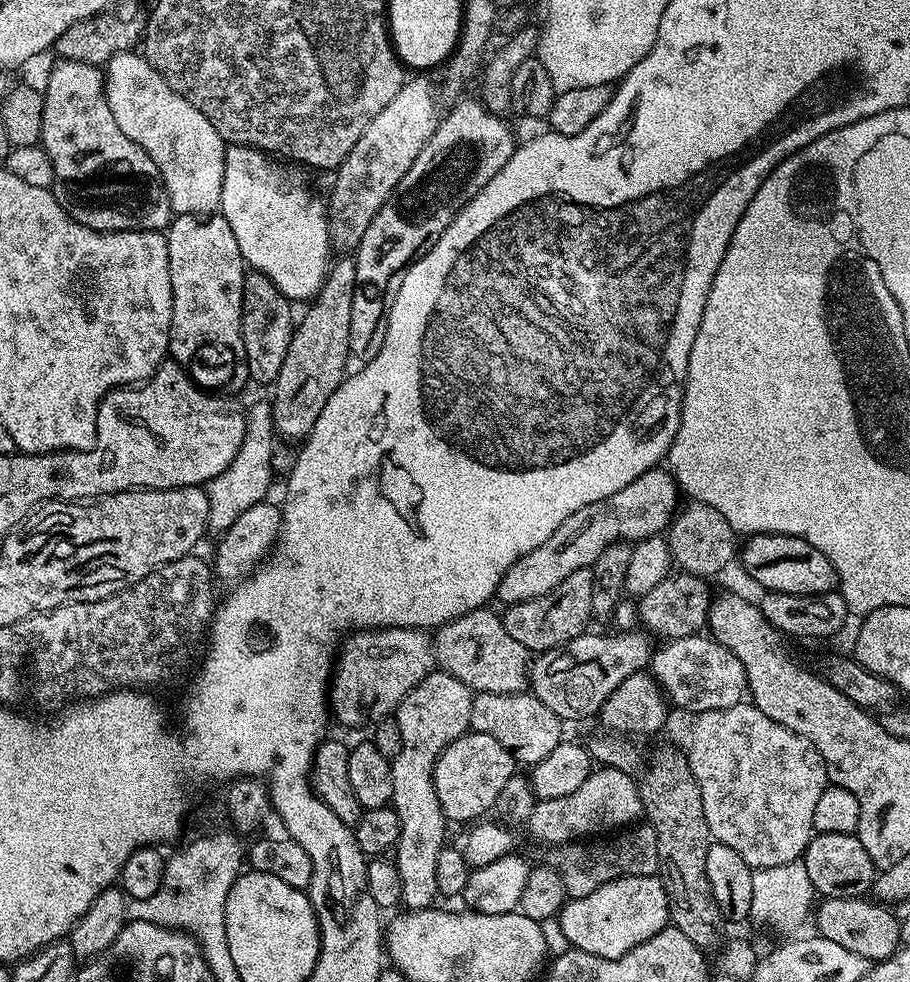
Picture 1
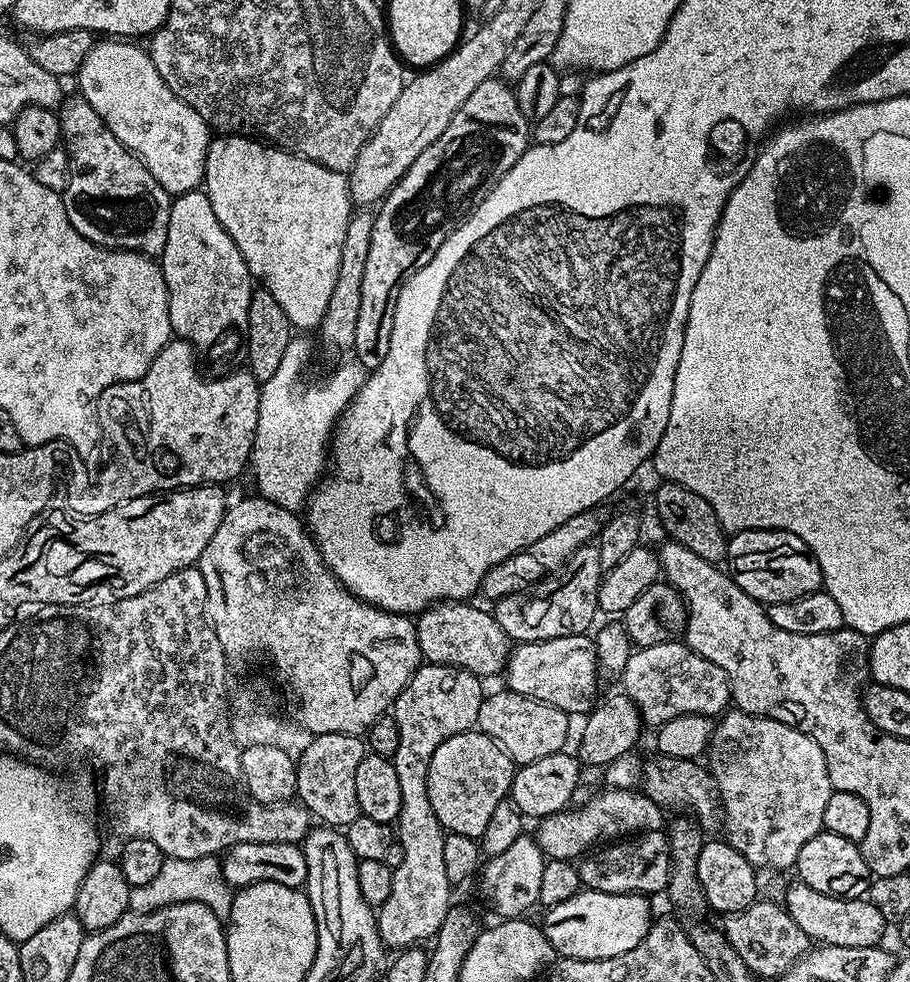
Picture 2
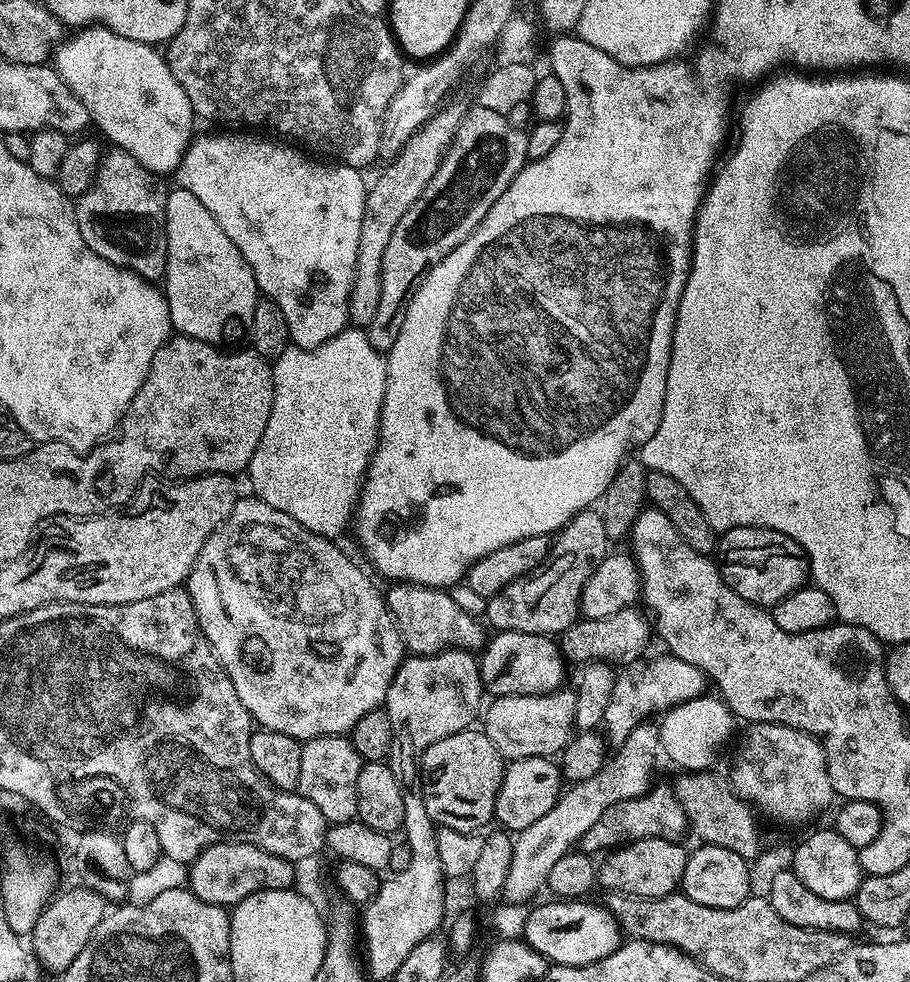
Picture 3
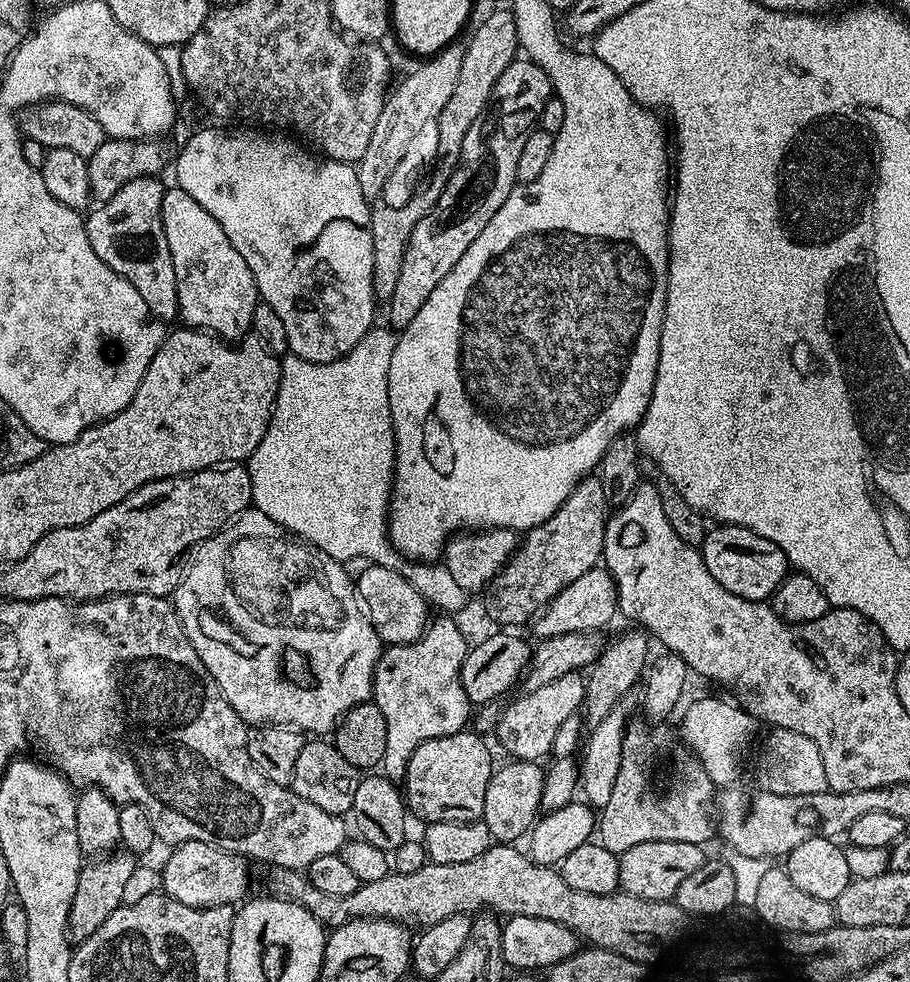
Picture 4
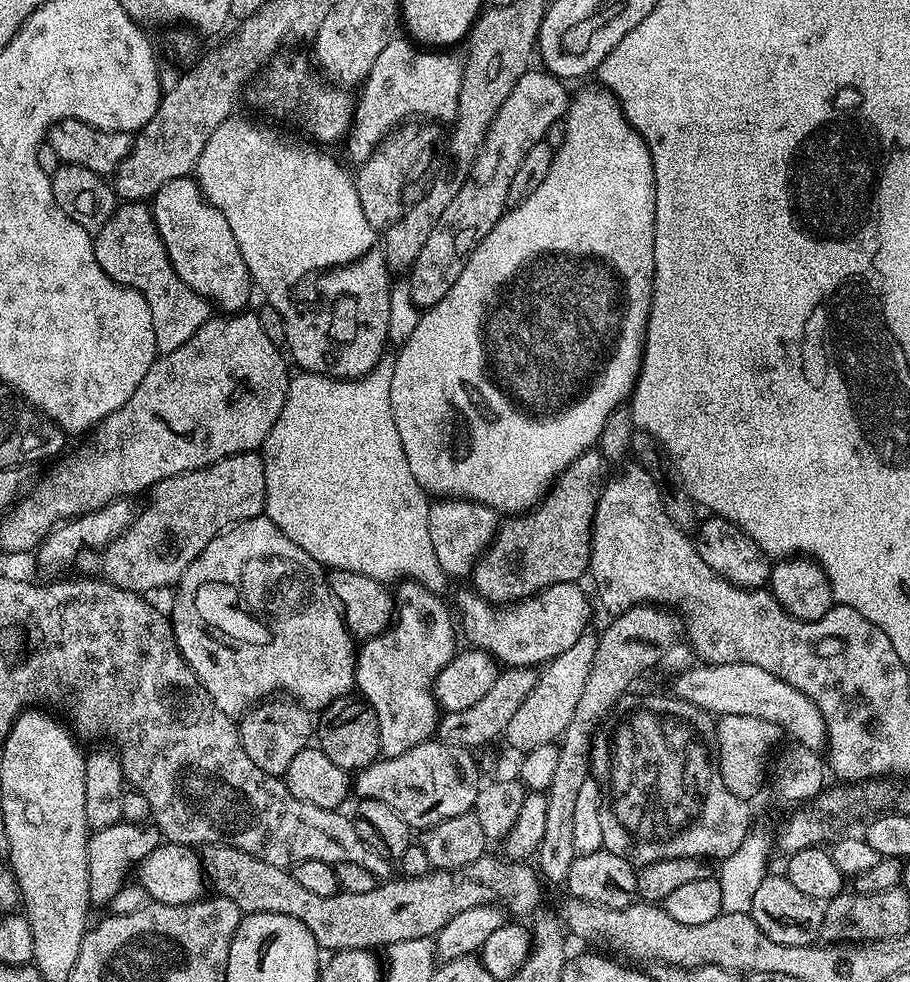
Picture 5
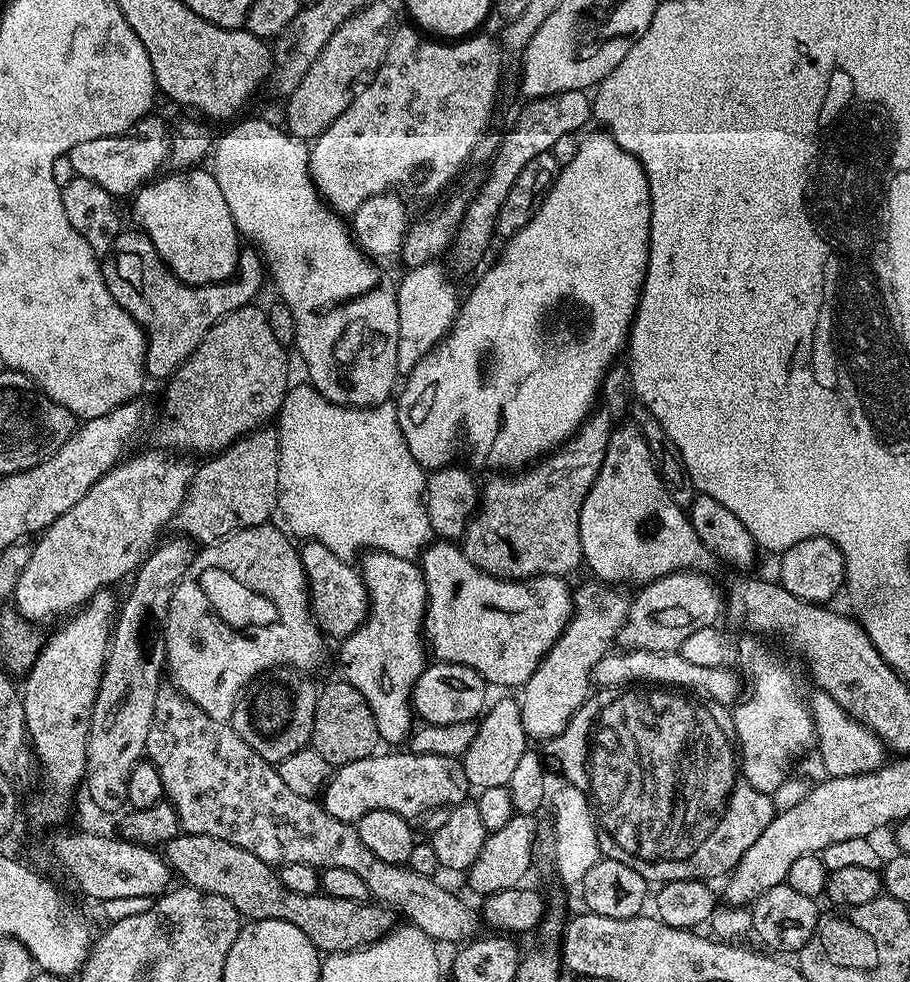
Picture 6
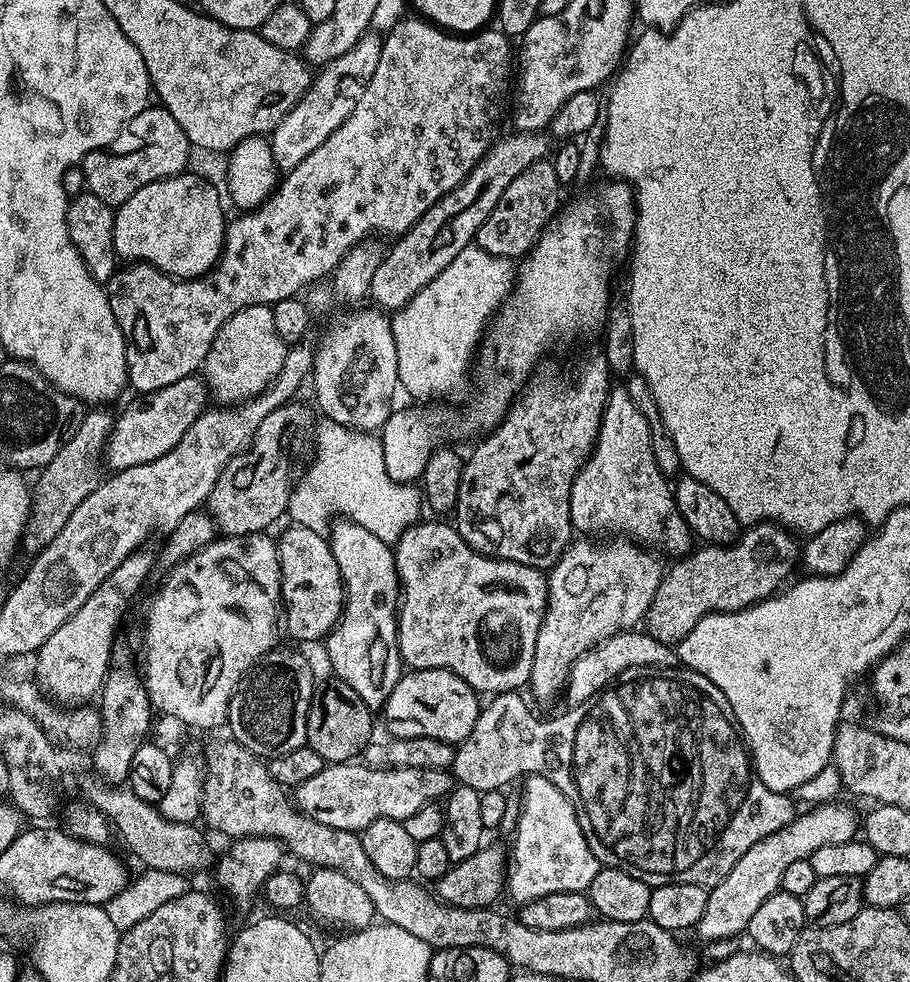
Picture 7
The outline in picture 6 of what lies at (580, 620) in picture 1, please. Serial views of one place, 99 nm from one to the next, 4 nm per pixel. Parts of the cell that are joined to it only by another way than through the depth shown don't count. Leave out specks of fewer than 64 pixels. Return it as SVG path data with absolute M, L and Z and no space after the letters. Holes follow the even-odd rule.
M607 410L593 411L592 415L585 420L576 433L569 440L565 440L559 448L547 453L543 458L535 461L531 466L525 467L523 470L517 471L515 474L492 474L478 492L478 507L475 516L468 524L468 530L462 540L464 553L470 558L470 562L474 566L478 566L480 572L485 572L491 576L496 576L499 580L532 580L535 576L559 576L567 577L567 572L572 572L576 567L581 567L584 555L582 554L582 542L580 541L580 511L582 510L582 502L586 498L586 494L590 490L590 486L594 486L594 478L598 478L598 474L602 470L602 458L606 458L606 446L608 445L608 437L614 431L614 417Z

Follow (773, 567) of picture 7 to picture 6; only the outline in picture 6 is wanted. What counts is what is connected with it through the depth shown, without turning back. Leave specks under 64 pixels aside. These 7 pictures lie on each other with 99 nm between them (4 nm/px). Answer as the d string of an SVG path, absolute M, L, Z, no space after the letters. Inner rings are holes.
M675 572L666 574L657 580L651 580L648 584L639 589L640 592L635 597L631 597L628 605L628 613L622 622L620 632L616 635L616 644L621 649L627 650L650 650L651 652L674 652L680 650L686 638L703 628L713 627L717 623L716 619L722 616L726 608L726 600L722 595L722 588L712 581L711 575L702 572Z

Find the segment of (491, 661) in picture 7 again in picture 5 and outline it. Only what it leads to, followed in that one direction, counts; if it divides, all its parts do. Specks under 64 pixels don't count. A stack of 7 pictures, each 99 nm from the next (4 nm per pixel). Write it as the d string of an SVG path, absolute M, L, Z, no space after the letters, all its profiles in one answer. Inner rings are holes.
M573 582L570 584L555 584L549 588L543 588L541 592L537 592L535 596L528 596L524 600L517 600L515 604L498 605L491 604L489 600L484 600L483 597L479 596L475 590L467 590L468 592L460 592L456 596L456 608L455 611L458 613L458 628L464 636L468 639L467 643L474 648L481 648L483 652L489 652L494 659L497 660L501 665L510 668L536 668L537 666L543 666L548 663L548 661L553 660L555 656L562 655L566 650L570 650L570 646L574 646L574 642L578 642L578 638L582 638L582 634L589 631L590 624L588 624L588 619L592 616L592 604L593 601L590 599L588 601L588 596L586 593L580 589L581 585L579 583Z

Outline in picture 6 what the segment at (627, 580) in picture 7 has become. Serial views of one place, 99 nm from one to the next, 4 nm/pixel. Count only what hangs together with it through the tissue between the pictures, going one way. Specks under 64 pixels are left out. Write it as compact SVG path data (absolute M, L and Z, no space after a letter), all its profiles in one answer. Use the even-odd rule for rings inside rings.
M592 582L594 584L584 584L578 587L572 594L572 617L569 618L568 624L562 630L562 634L556 640L556 645L542 658L542 662L530 674L530 678L522 686L518 699L520 702L520 717L524 732L533 741L548 740L555 741L557 736L562 735L566 726L570 722L573 714L584 705L590 698L588 691L593 691L592 671L594 666L606 653L613 651L616 644L616 635L620 632L622 622L628 613L629 597L623 596L619 587L605 584L603 582Z

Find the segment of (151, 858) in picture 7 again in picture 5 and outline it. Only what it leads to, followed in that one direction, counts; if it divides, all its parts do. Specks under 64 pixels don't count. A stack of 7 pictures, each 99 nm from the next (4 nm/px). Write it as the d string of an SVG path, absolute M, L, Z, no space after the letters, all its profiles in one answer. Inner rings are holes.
M229 844L207 845L202 852L202 867L211 891L215 895L224 896L230 902L234 902L234 906L238 906L241 913L269 912L298 918L298 922L302 922L302 926L306 926L306 930L314 934L316 943L321 949L335 954L359 948L384 950L394 943L435 937L436 932L442 930L442 926L446 926L450 918L454 918L454 914L462 910L470 910L470 906L498 904L509 913L532 911L535 913L541 907L539 906L540 888L542 889L542 880L537 869L528 862L497 856L486 854L478 858L478 862L470 862L470 866L462 866L453 872L432 870L427 876L412 879L388 878L377 883L374 890L366 890L366 894L338 891L326 898L298 886L298 882L295 881L289 869L270 866L270 862L262 862L262 858L254 858L254 854L246 854Z

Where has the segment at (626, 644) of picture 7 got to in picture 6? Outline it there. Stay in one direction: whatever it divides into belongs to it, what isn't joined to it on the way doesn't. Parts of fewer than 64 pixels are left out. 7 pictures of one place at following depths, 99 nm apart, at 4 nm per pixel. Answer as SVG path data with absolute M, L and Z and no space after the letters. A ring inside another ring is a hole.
M613 650L594 666L592 682L597 689L620 690L625 686L666 686L673 690L687 690L706 700L732 706L741 699L742 680L731 667L715 664L695 664L679 651L651 652L650 650Z

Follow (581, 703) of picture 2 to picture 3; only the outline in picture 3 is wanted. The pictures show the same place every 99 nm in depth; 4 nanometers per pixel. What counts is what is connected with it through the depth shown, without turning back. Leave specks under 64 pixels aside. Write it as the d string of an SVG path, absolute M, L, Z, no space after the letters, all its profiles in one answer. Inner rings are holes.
M496 632L479 653L480 680L489 697L529 696L559 692L564 680L566 661L559 643L551 636L522 634L521 632Z

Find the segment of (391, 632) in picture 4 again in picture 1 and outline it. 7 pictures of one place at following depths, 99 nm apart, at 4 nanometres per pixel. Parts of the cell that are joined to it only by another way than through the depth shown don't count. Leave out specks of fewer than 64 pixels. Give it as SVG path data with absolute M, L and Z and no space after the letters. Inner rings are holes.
M491 607L476 608L462 618L454 618L442 627L435 629L432 636L432 649L436 655L439 671L449 672L458 682L462 682L473 693L518 694L530 688L530 653L522 642L518 642L506 630L503 619L491 612Z

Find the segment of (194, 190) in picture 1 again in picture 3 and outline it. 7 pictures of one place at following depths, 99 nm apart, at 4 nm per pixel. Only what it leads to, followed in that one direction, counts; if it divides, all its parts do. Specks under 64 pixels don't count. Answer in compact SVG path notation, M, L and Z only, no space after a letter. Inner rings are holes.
M84 26L67 37L54 53L56 73L70 86L72 93L86 106L89 117L100 127L108 140L113 140L117 149L131 154L142 167L159 176L175 173L179 169L184 152L194 139L192 120L194 113L186 90L178 86L178 78L170 70L167 59L160 56L151 44L143 44L134 38L122 38L114 30L103 26Z

